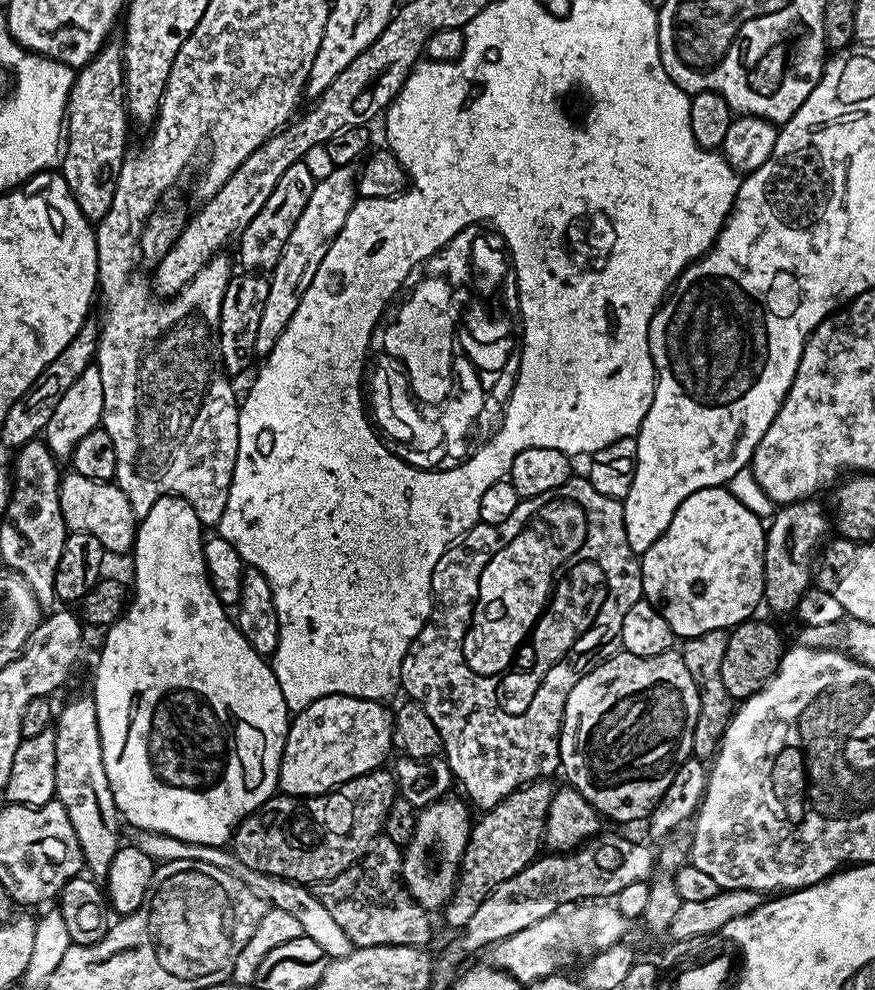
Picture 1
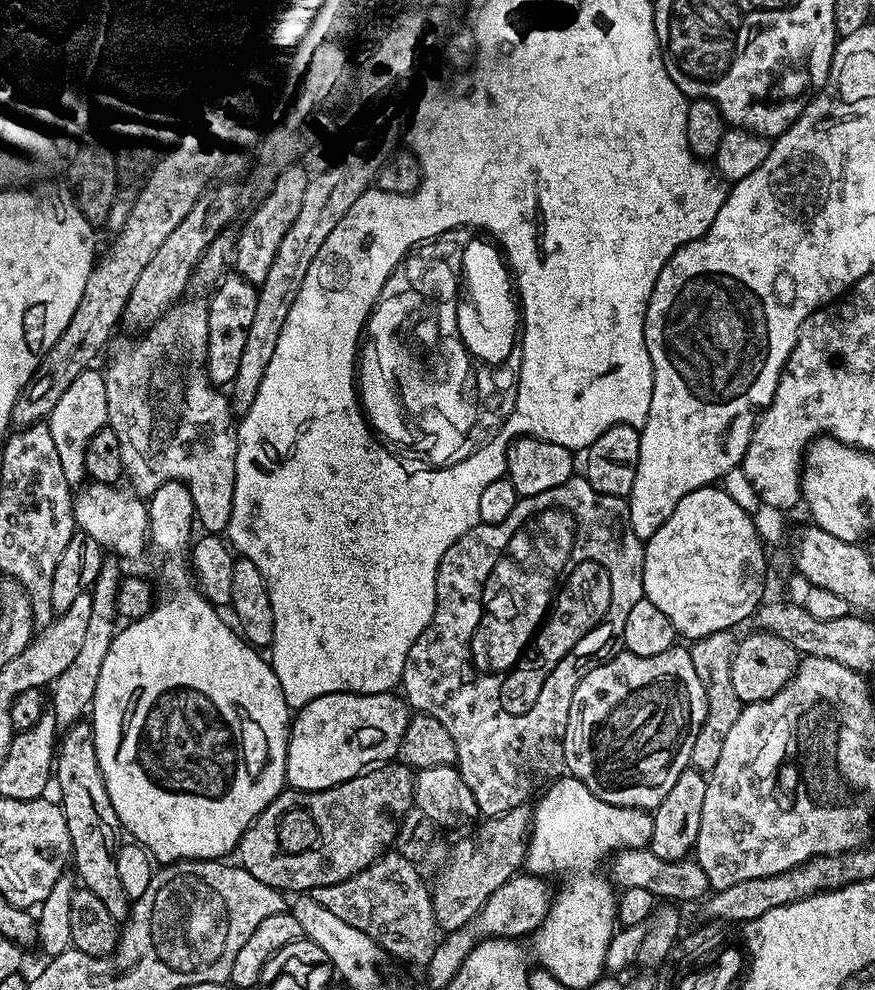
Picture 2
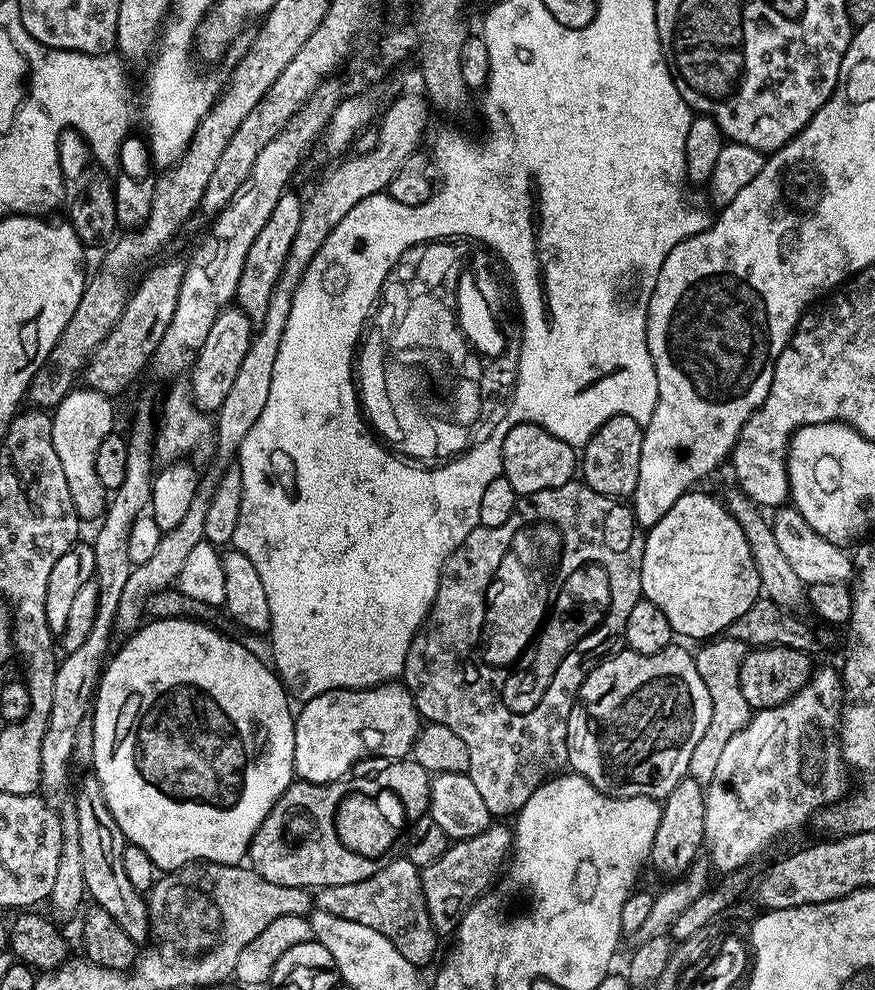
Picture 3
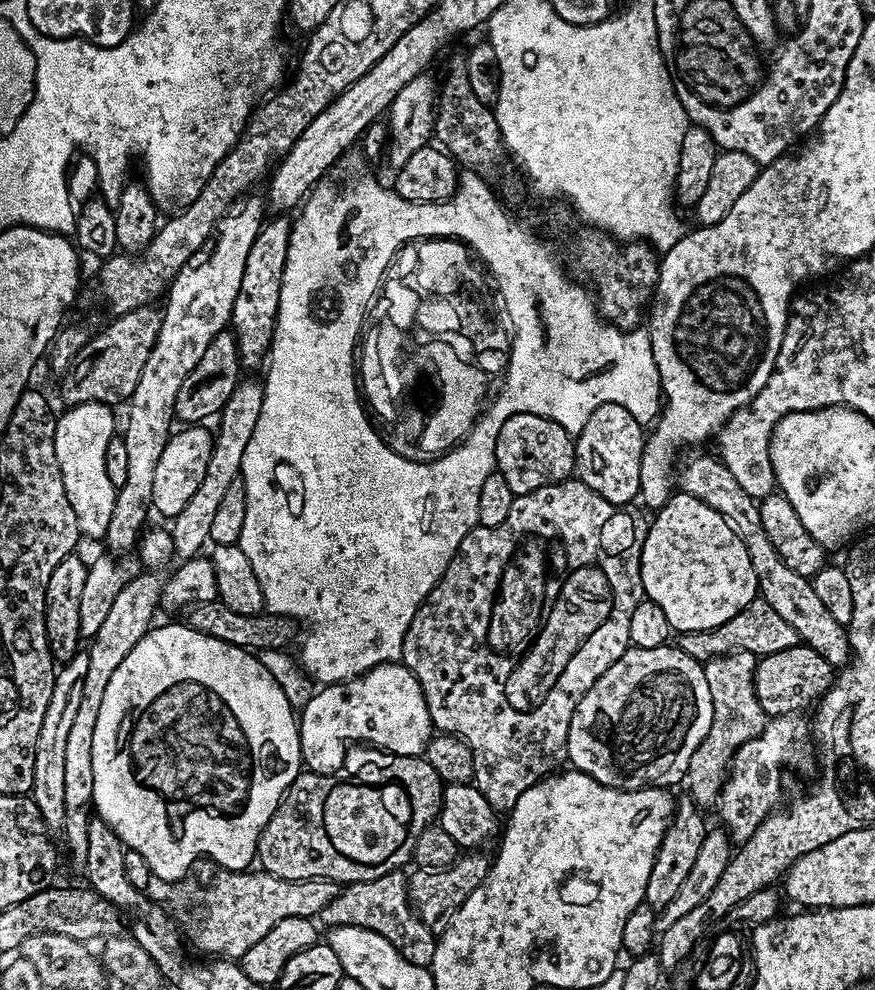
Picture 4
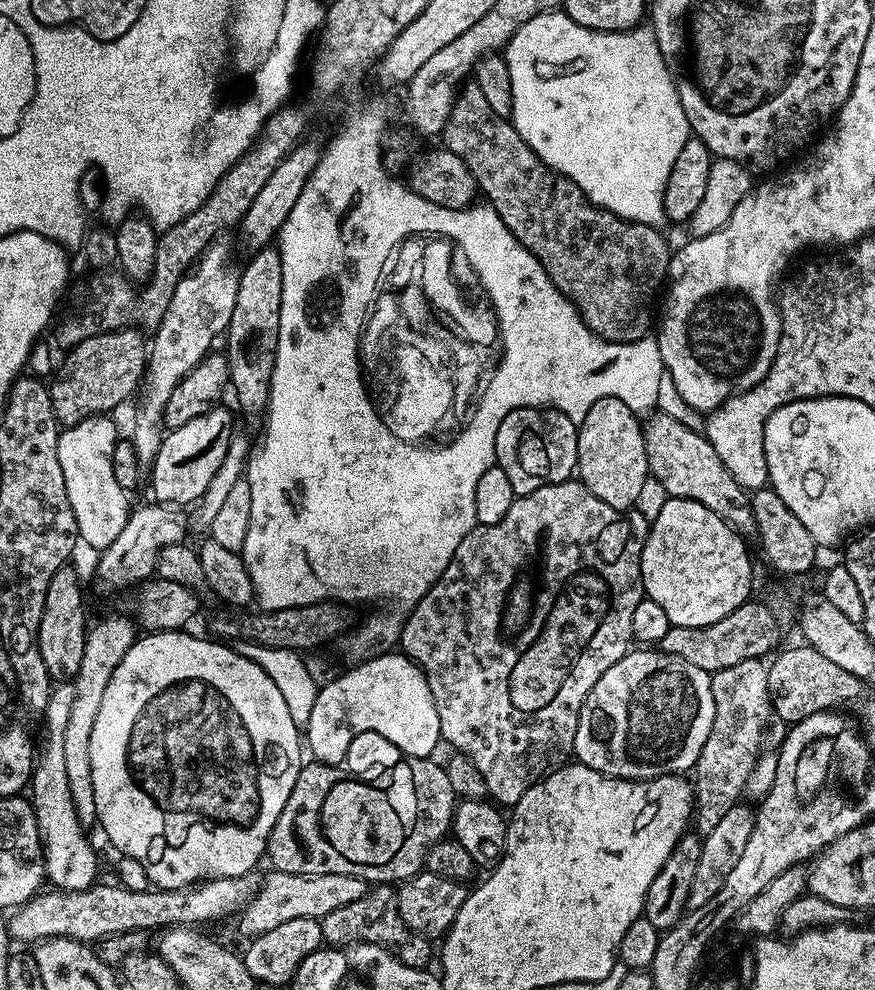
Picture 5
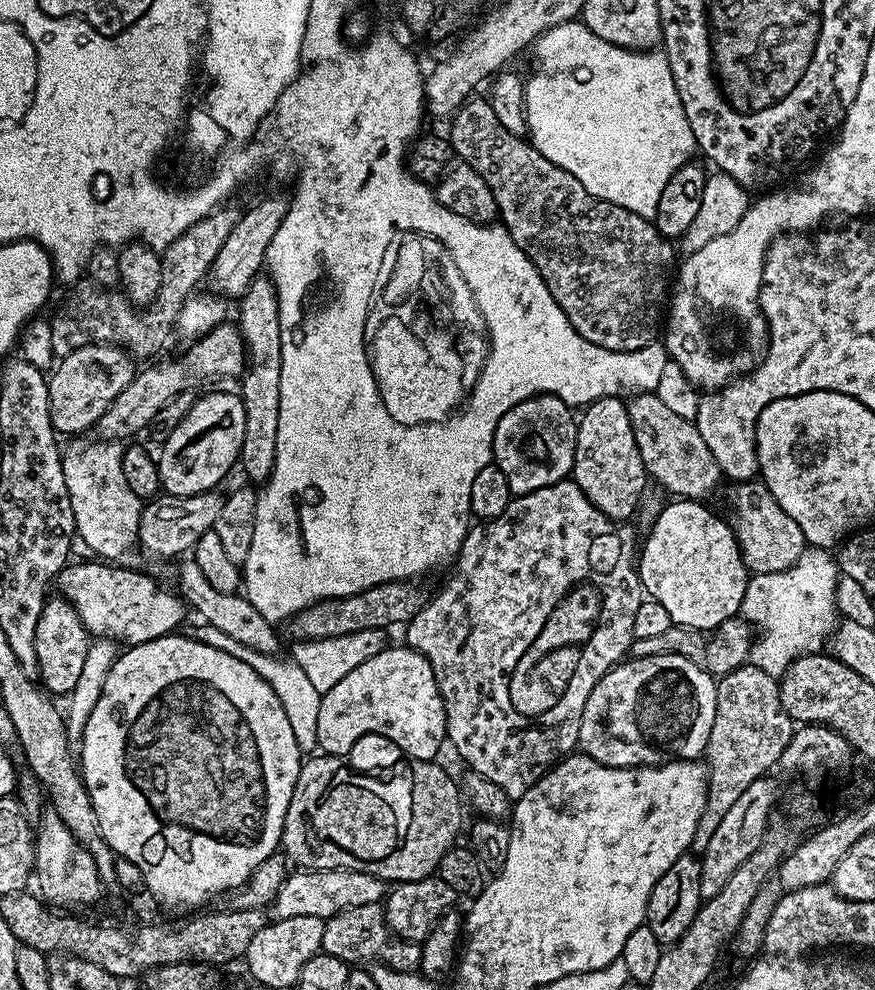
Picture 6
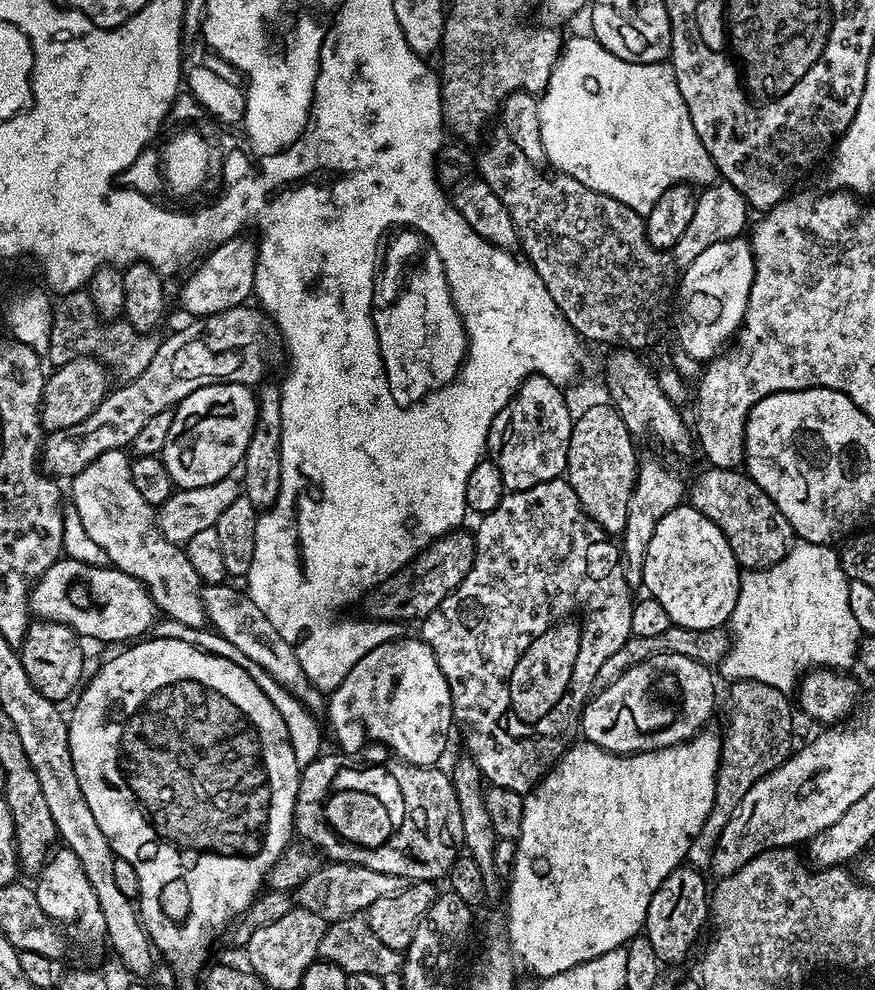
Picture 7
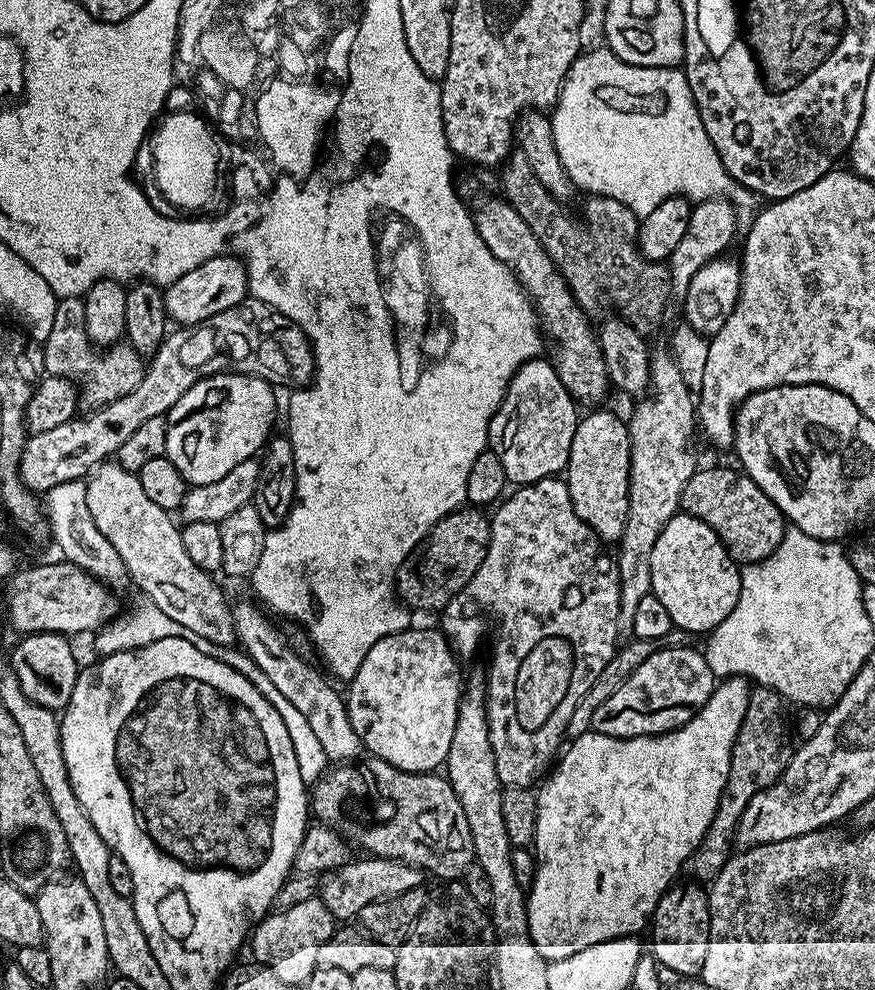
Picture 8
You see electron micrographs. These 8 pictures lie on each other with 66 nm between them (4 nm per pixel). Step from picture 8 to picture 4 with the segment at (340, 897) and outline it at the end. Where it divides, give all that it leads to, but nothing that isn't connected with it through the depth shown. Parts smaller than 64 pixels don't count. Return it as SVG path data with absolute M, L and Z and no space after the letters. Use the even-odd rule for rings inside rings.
M197 867L191 874L175 881L169 887L172 889L168 892L167 907L187 939L189 936L198 947L209 948L217 957L233 962L239 961L246 954L246 950L250 950L250 946L258 942L258 938L265 936L273 926L278 926L282 918L319 917L326 902L334 899L338 891L338 885L332 880L283 880L263 870L232 872L229 868L207 867Z

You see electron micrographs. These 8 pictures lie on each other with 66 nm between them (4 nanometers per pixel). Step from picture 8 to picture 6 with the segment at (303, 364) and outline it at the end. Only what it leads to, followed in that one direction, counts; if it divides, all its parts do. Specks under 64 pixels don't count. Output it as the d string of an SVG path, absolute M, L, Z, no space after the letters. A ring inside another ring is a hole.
M222 323L218 327L210 329L209 332L205 334L205 336L199 337L199 339L197 339L195 342L189 344L192 345L189 346L188 353L186 353L185 356L178 357L176 361L161 359L159 362L156 362L161 362L161 364L156 364L153 366L153 368L146 369L145 372L144 369L137 371L135 378L130 382L130 386L126 386L126 390L122 390L122 394L118 394L118 398L114 398L114 402L106 410L106 414L102 414L102 418L100 419L98 425L98 432L99 435L103 437L103 439L118 440L121 442L127 441L129 438L132 438L127 438L127 436L132 436L135 434L135 432L142 431L143 428L147 429L149 425L151 425L152 421L155 420L156 415L158 414L158 410L162 410L162 406L166 406L166 402L170 402L178 394L182 394L183 392L192 392L193 390L196 390L196 387L198 387L199 384L204 384L207 382L208 376L236 376L235 378L243 377L246 367L246 349L244 347L244 339L242 339L242 337L240 336L240 329L235 323Z

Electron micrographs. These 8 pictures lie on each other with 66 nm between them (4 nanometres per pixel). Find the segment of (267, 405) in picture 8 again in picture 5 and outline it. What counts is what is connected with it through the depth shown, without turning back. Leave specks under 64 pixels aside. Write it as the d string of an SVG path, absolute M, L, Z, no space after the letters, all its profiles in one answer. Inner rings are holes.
M224 406L212 408L205 416L194 418L194 422L186 422L186 426L171 429L160 444L156 461L150 466L152 492L156 495L153 497L169 506L191 505L199 500L206 486L210 486L210 478L214 478L218 466L222 466L233 435L232 416Z

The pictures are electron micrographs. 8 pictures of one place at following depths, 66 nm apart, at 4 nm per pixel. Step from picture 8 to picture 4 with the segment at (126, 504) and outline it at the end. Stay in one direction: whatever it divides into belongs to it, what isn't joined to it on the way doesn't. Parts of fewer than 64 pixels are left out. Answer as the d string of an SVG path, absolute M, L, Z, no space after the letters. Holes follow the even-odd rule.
M98 402L74 404L63 409L56 417L54 430L54 454L58 454L58 470L62 470L62 486L66 486L66 498L70 498L70 506L74 506L74 518L78 518L81 537L96 536L102 538L108 532L110 518L114 515L116 490L114 482L110 482L110 474L106 474L106 446L110 446L110 438L117 435L118 420L111 407Z

